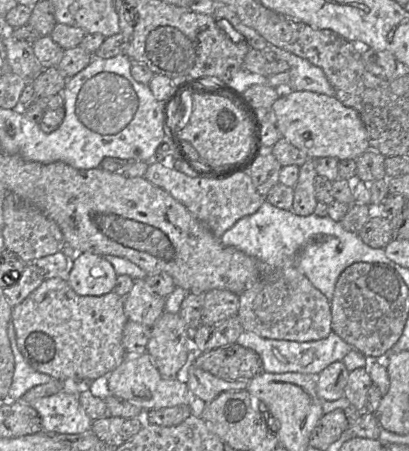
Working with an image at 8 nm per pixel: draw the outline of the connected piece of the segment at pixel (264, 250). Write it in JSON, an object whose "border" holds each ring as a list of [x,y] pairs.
{"border":[[[267,201],[253,214],[239,219],[221,237],[224,245],[232,246],[249,256],[257,259],[270,270],[295,267],[312,285],[331,301],[336,283],[347,268],[344,247],[334,247],[335,237],[340,235],[344,228],[328,215],[325,217],[311,214],[300,216],[292,210],[280,209]]]}

